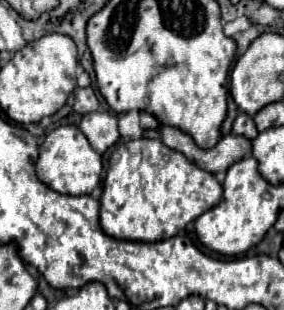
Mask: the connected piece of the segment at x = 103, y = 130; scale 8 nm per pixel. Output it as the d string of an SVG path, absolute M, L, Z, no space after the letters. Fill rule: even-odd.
M95 111L89 115L83 115L79 129L89 139L91 147L97 153L105 153L111 145L117 143L119 131L117 131L117 117L107 111Z

